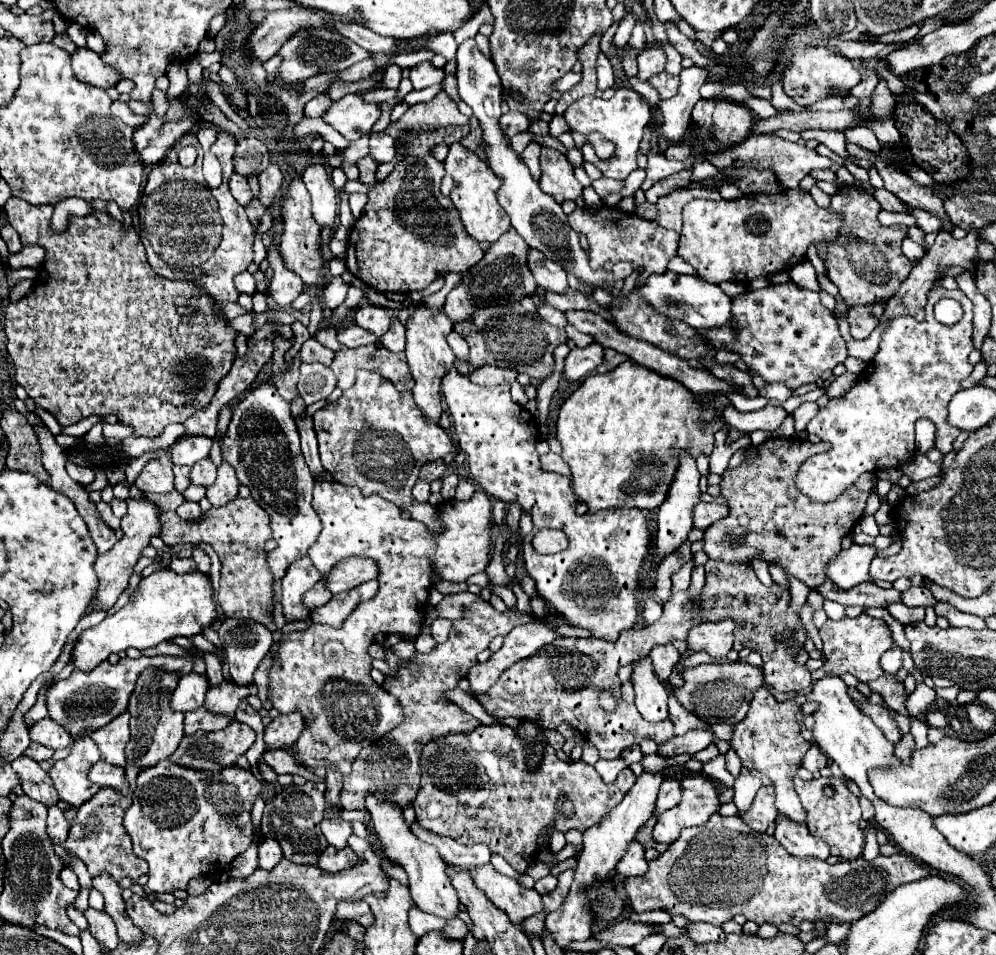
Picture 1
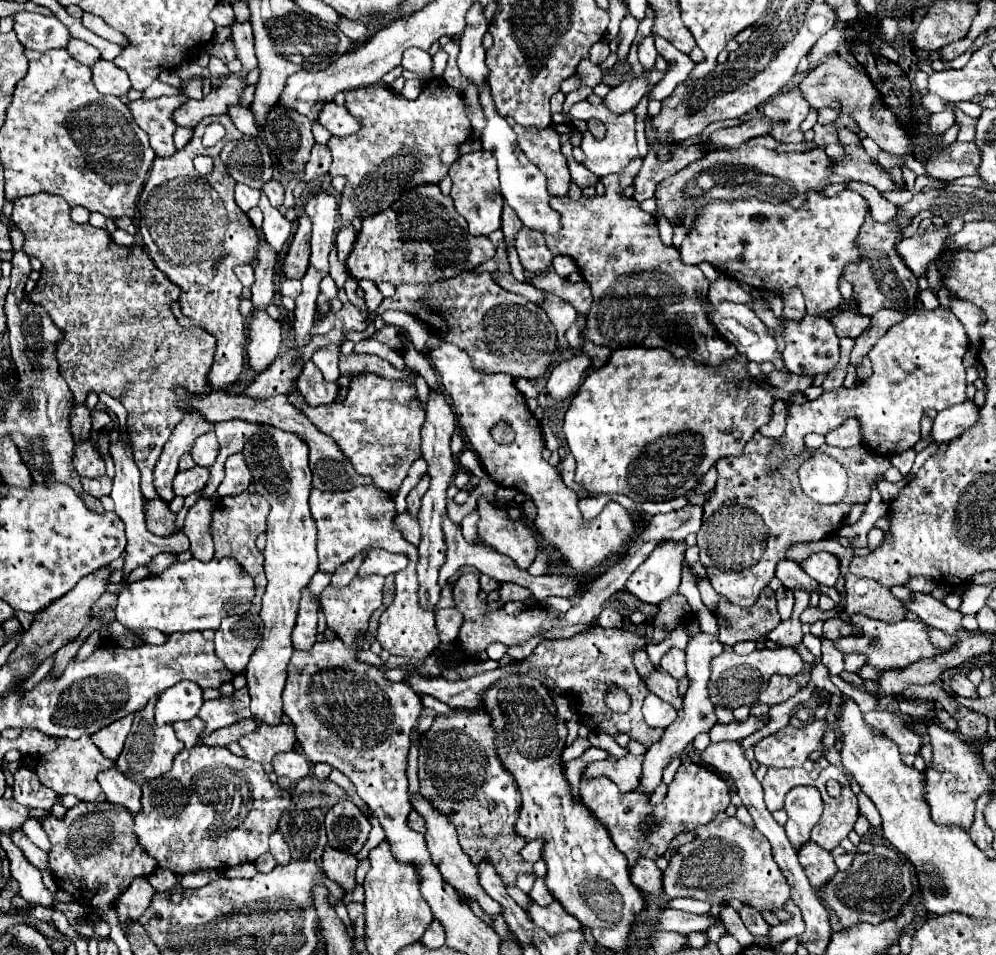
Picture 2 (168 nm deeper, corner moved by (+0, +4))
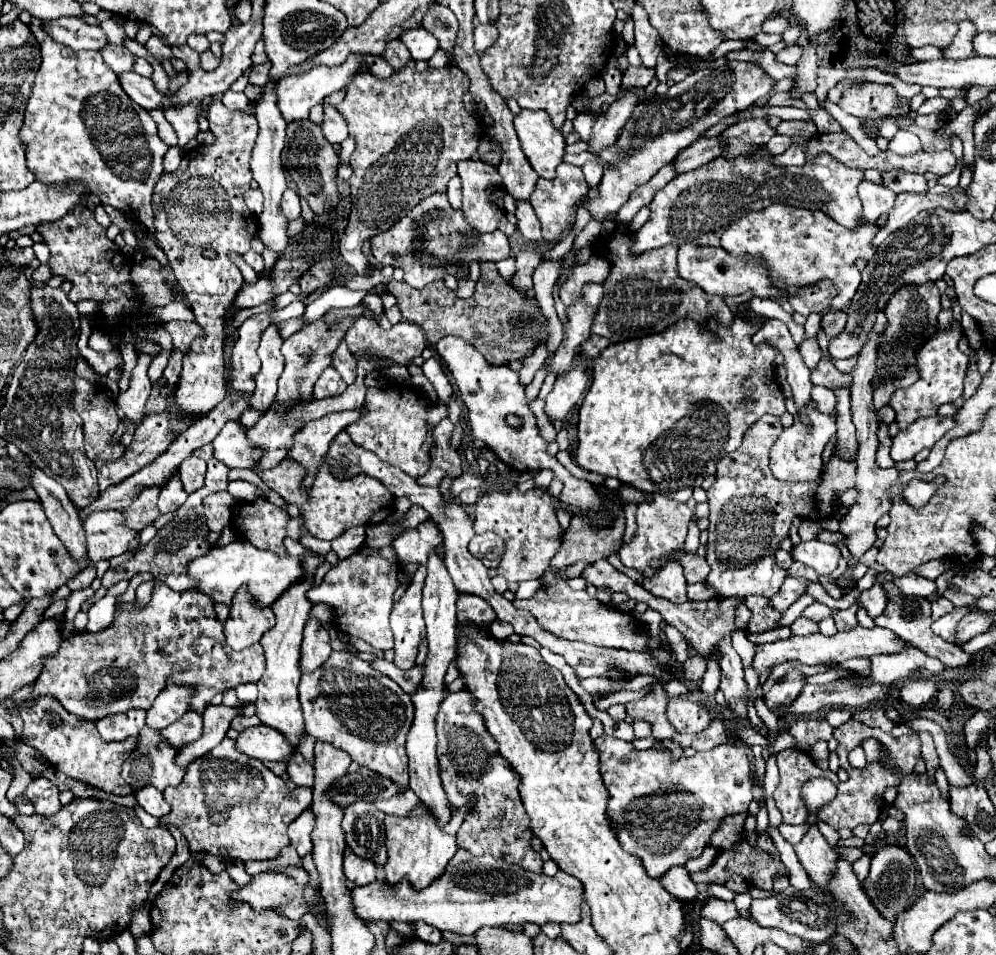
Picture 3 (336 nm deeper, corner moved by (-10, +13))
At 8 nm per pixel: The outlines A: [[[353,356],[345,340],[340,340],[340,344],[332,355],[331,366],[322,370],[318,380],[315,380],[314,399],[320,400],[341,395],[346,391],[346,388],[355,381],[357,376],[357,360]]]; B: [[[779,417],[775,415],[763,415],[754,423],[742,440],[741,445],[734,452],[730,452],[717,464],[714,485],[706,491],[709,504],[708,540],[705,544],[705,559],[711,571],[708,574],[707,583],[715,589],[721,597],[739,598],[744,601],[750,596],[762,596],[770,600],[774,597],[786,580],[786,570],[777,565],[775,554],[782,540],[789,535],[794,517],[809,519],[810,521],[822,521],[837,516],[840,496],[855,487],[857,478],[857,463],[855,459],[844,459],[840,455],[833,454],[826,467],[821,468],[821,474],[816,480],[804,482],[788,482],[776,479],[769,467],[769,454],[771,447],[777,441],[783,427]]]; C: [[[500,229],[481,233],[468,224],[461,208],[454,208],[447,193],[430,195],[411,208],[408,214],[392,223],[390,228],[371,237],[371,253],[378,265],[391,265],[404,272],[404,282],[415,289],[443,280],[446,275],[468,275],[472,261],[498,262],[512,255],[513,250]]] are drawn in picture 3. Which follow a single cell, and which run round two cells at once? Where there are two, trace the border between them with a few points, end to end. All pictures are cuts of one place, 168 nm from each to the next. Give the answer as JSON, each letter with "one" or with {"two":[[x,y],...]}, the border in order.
{"A":{"two":[[330,366],[339,376],[348,386]]},"B":"one","C":"one"}

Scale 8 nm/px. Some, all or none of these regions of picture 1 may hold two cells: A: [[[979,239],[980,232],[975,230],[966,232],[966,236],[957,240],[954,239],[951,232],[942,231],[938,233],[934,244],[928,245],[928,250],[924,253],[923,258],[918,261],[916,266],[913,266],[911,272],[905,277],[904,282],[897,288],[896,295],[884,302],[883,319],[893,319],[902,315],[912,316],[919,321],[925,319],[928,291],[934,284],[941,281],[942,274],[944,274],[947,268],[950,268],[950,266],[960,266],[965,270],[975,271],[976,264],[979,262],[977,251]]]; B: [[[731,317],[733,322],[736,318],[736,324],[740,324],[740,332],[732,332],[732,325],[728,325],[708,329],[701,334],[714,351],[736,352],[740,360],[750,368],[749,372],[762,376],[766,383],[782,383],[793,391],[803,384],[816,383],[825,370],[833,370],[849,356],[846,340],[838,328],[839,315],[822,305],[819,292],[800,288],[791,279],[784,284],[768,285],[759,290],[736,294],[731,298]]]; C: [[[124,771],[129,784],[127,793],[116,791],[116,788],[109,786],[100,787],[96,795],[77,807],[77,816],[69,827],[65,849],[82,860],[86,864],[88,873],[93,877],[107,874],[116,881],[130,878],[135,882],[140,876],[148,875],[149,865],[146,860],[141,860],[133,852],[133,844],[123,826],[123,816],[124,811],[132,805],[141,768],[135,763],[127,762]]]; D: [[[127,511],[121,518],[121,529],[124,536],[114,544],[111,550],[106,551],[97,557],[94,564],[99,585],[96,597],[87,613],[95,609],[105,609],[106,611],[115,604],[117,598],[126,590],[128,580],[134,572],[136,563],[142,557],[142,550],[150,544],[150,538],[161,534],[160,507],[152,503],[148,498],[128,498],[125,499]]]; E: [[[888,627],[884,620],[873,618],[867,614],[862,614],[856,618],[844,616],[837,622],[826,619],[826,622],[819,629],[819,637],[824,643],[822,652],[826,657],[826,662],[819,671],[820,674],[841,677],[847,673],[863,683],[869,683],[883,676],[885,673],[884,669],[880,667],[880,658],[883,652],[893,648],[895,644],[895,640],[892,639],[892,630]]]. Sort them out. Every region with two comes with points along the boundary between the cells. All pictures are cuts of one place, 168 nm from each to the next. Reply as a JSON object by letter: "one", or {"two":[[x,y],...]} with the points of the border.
{"A":"one","B":"one","C":"one","D":"one","E":"one"}

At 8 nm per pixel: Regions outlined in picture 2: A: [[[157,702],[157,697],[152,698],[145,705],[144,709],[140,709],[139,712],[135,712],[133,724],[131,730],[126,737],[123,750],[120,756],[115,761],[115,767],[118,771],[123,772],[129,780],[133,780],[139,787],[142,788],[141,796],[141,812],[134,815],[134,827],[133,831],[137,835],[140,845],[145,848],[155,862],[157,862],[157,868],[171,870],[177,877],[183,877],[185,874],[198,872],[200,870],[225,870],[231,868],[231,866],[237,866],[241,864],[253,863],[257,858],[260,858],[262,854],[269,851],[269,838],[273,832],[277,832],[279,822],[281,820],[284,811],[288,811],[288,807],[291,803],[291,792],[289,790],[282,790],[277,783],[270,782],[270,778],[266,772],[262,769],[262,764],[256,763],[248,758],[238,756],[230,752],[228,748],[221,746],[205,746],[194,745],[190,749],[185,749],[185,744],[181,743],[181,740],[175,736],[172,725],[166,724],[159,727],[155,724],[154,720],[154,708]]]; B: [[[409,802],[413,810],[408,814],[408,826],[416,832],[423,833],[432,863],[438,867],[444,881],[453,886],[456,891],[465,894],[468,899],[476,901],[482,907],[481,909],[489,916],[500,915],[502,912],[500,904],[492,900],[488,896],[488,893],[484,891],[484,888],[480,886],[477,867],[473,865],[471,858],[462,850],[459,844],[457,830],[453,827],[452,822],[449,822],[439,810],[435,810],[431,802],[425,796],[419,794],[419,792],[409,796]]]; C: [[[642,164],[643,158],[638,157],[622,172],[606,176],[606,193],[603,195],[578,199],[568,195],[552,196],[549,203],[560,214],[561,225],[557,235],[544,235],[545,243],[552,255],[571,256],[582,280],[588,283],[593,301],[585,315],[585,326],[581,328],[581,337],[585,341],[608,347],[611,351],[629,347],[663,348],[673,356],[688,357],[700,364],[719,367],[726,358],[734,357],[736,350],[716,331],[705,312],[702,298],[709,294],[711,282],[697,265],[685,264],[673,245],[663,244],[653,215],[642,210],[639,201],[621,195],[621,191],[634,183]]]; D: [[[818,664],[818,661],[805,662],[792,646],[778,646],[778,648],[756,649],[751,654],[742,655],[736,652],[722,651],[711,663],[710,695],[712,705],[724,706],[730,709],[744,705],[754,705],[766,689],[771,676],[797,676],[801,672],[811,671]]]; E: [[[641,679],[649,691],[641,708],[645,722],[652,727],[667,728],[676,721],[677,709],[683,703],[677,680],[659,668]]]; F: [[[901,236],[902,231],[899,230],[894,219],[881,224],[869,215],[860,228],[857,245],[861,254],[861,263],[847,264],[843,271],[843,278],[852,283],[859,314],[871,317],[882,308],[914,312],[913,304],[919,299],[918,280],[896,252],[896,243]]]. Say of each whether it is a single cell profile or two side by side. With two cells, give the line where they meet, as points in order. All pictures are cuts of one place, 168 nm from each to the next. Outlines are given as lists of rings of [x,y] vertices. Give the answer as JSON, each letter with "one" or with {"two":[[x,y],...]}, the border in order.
{"A":{"two":[[185,749],[173,759],[171,767],[167,771],[152,779],[142,788]]},"B":{"two":[[413,810],[415,809],[423,817],[424,832]]},"C":"one","D":"one","E":{"two":[[649,693],[655,693],[677,708]]},"F":"one"}

